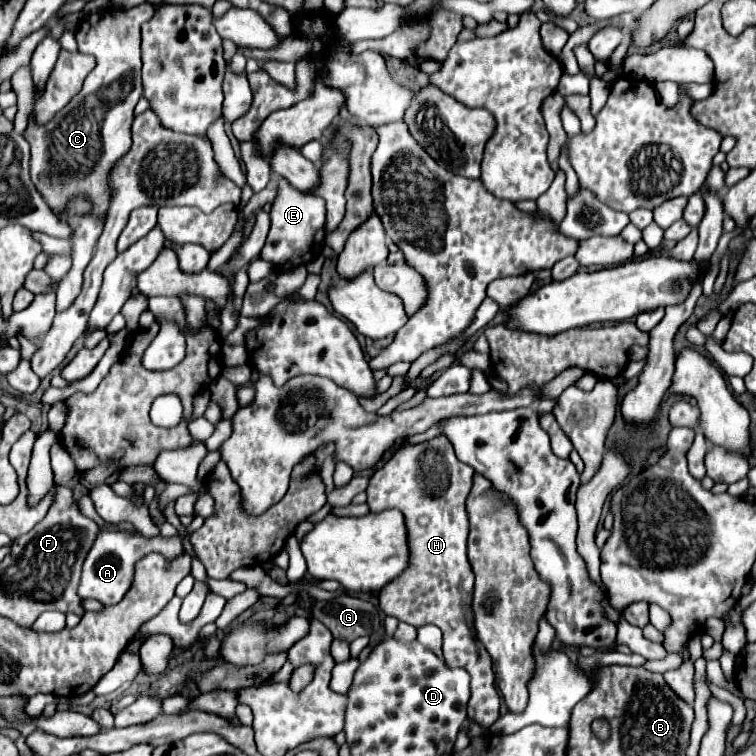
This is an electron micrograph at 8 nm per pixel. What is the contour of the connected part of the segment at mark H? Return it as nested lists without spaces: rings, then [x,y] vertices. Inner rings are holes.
[[[436,436],[428,442],[414,444],[412,448],[398,448],[384,466],[374,470],[366,494],[370,510],[398,508],[404,514],[410,552],[414,552],[410,572],[382,588],[380,608],[388,616],[416,628],[420,622],[432,622],[442,630],[446,666],[462,668],[470,674],[468,718],[488,730],[500,716],[500,696],[494,686],[490,656],[480,648],[472,630],[470,594],[474,574],[466,558],[468,520],[464,508],[472,478],[474,470],[454,456],[454,448],[450,448],[450,442],[444,436]]]

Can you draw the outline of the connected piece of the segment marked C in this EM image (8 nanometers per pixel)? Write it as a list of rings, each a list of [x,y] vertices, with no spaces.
[[[142,2],[140,6],[134,6],[130,10],[102,10],[96,14],[88,14],[80,20],[80,26],[76,30],[76,42],[78,42],[78,52],[82,54],[92,54],[96,56],[96,68],[86,76],[84,80],[84,88],[68,102],[66,108],[62,108],[54,120],[50,120],[50,124],[46,126],[38,126],[32,122],[28,124],[26,130],[26,140],[30,142],[32,148],[32,160],[30,160],[30,174],[32,174],[32,182],[38,188],[38,192],[42,192],[44,200],[48,202],[48,206],[52,208],[52,212],[56,216],[60,216],[66,208],[66,202],[72,196],[78,194],[88,194],[90,200],[94,202],[94,210],[90,216],[82,216],[82,218],[68,218],[70,226],[74,228],[74,236],[72,236],[72,244],[74,244],[74,252],[72,252],[72,270],[68,272],[66,278],[60,280],[58,290],[56,290],[56,312],[64,312],[66,308],[72,306],[72,302],[78,298],[82,284],[84,284],[84,270],[90,264],[92,256],[94,256],[94,248],[98,242],[98,236],[102,234],[102,226],[104,226],[104,214],[108,208],[108,188],[106,188],[106,176],[110,172],[110,168],[114,166],[114,162],[126,154],[126,150],[132,144],[132,122],[134,122],[134,106],[138,104],[138,98],[142,96],[142,76],[140,76],[140,24],[150,20],[150,16],[154,14],[154,6],[150,2]]]

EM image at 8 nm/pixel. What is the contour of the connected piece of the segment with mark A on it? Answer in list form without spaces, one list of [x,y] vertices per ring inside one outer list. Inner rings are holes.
[[[100,532],[98,540],[94,542],[94,546],[84,562],[80,596],[94,598],[106,606],[118,604],[134,584],[136,562],[140,562],[150,552],[160,552],[170,562],[170,560],[176,560],[184,552],[184,548],[182,548],[180,538],[164,540],[162,536],[156,536],[152,540],[146,540],[138,532]]]

